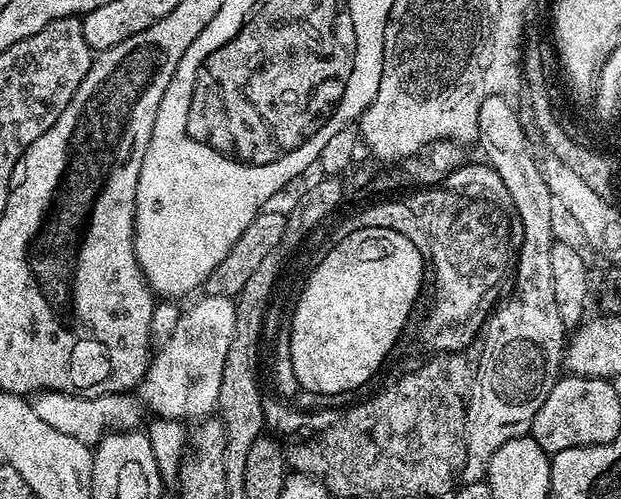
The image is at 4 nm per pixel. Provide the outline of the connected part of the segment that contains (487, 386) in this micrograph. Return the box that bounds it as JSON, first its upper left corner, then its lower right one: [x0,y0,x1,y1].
[460,95,568,483]

